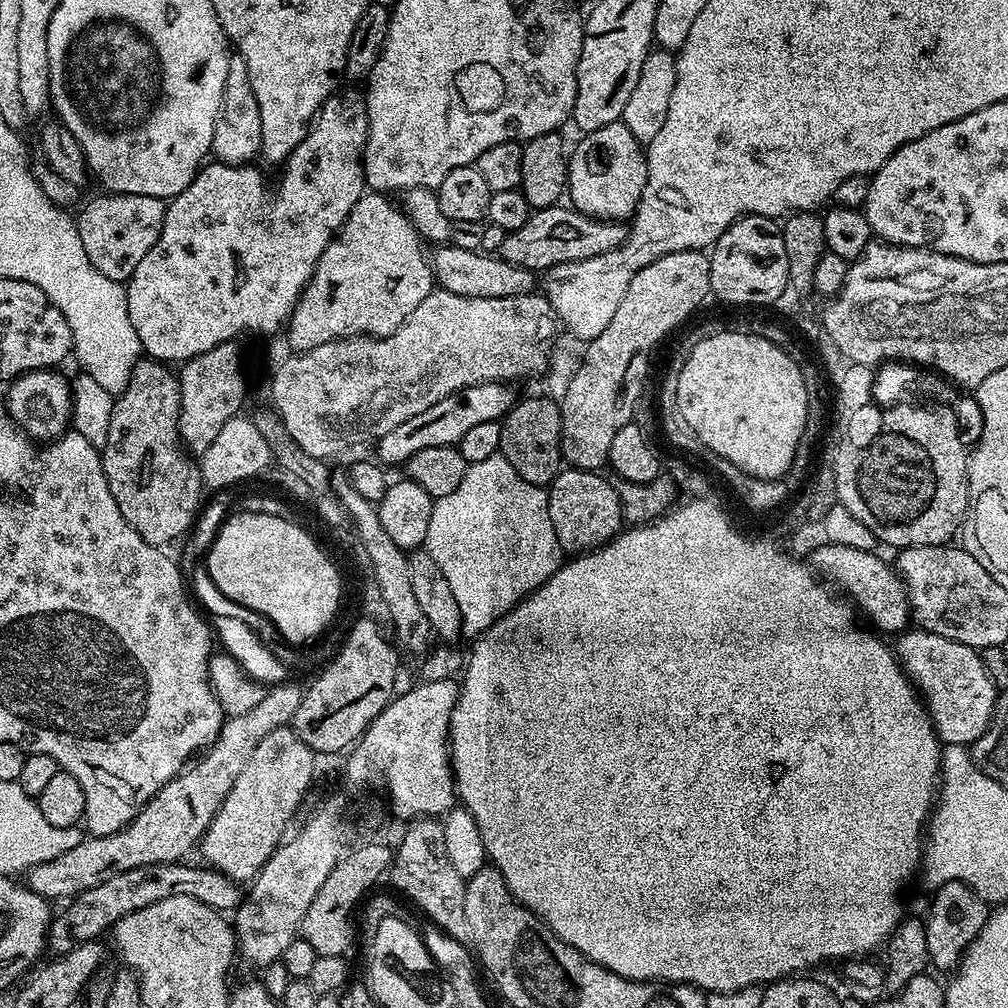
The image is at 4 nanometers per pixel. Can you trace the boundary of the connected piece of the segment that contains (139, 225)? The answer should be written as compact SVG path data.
M99 194L75 217L78 226L78 238L82 238L82 247L86 250L86 258L106 278L127 282L134 270L138 270L138 262L150 254L154 242L158 242L158 234L162 234L165 201L158 196L146 194Z

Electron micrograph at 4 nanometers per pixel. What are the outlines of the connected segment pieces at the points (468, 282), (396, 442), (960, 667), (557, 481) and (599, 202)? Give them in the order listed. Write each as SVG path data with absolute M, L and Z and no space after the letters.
M450 242L437 247L433 252L436 253L431 253L430 263L435 283L450 294L466 298L510 298L527 296L535 289L532 287L538 284L537 273L501 260L496 254L462 250Z
M495 380L485 384L475 384L469 388L458 390L430 406L430 410L422 410L422 414L414 414L402 426L394 426L385 436L379 437L375 455L379 463L384 466L388 464L407 465L408 460L418 450L430 446L456 446L459 445L462 434L467 434L474 426L491 420L503 421L504 415L512 409L514 395L513 385L508 382Z
M917 626L895 637L894 651L900 667L916 685L941 741L944 744L965 746L975 744L994 718L998 695L996 684L987 673L981 653L962 642L925 632Z
M564 468L548 486L550 522L553 523L559 546L565 553L580 554L600 547L623 529L621 500L616 487L600 475L591 469Z
M623 122L602 126L602 130L585 132L576 149L568 156L568 186L566 196L577 212L596 220L627 221L635 217L636 207L648 177L648 157L645 149L630 134Z

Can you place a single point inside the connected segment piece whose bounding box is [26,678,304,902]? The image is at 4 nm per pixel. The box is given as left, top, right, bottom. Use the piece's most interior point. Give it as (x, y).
(174, 821)

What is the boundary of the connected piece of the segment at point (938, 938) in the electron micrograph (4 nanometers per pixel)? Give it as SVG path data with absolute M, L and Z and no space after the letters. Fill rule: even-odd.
M957 880L946 882L935 889L931 896L932 905L929 906L928 916L924 920L928 958L933 969L941 968L942 971L951 973L964 959L964 951L970 946L970 942L974 942L974 938L988 921L990 905L978 898L974 889Z

